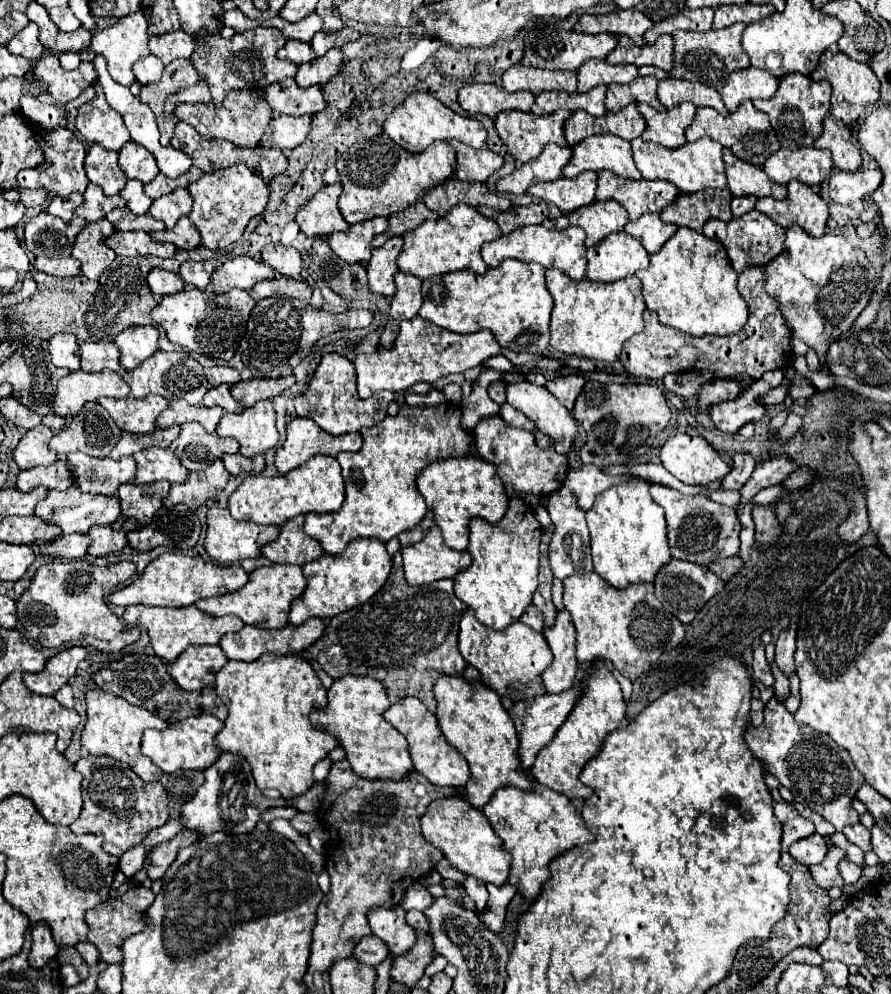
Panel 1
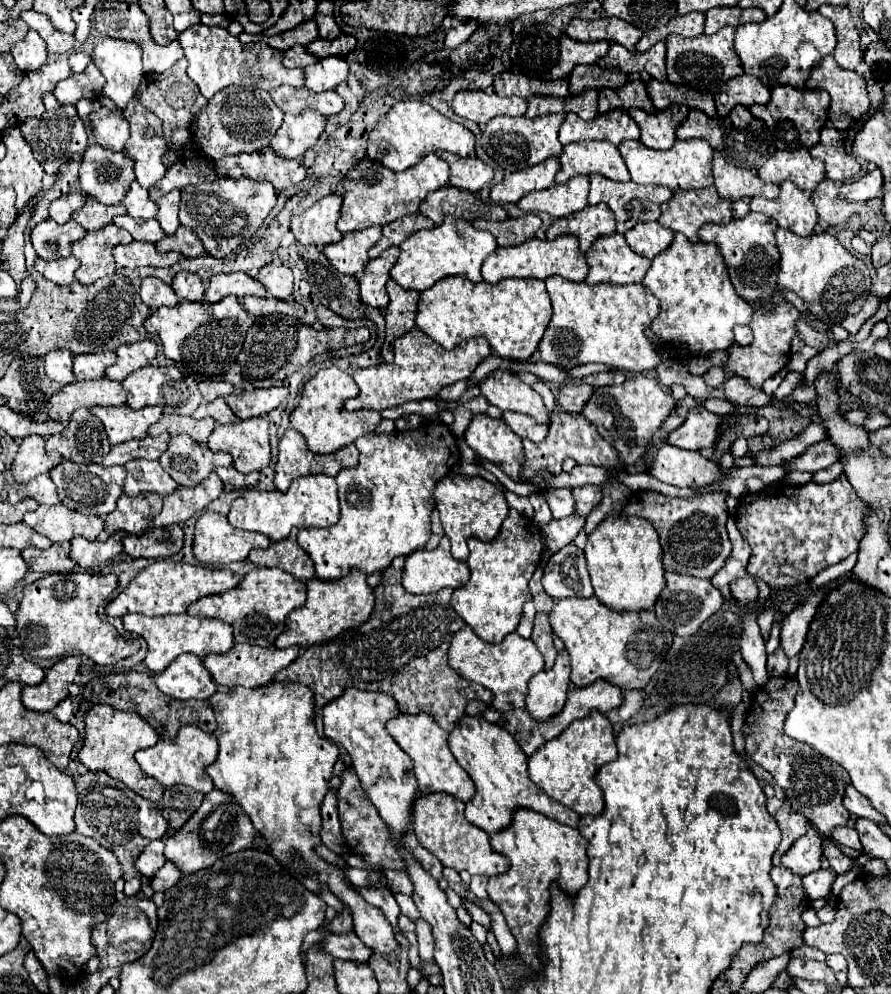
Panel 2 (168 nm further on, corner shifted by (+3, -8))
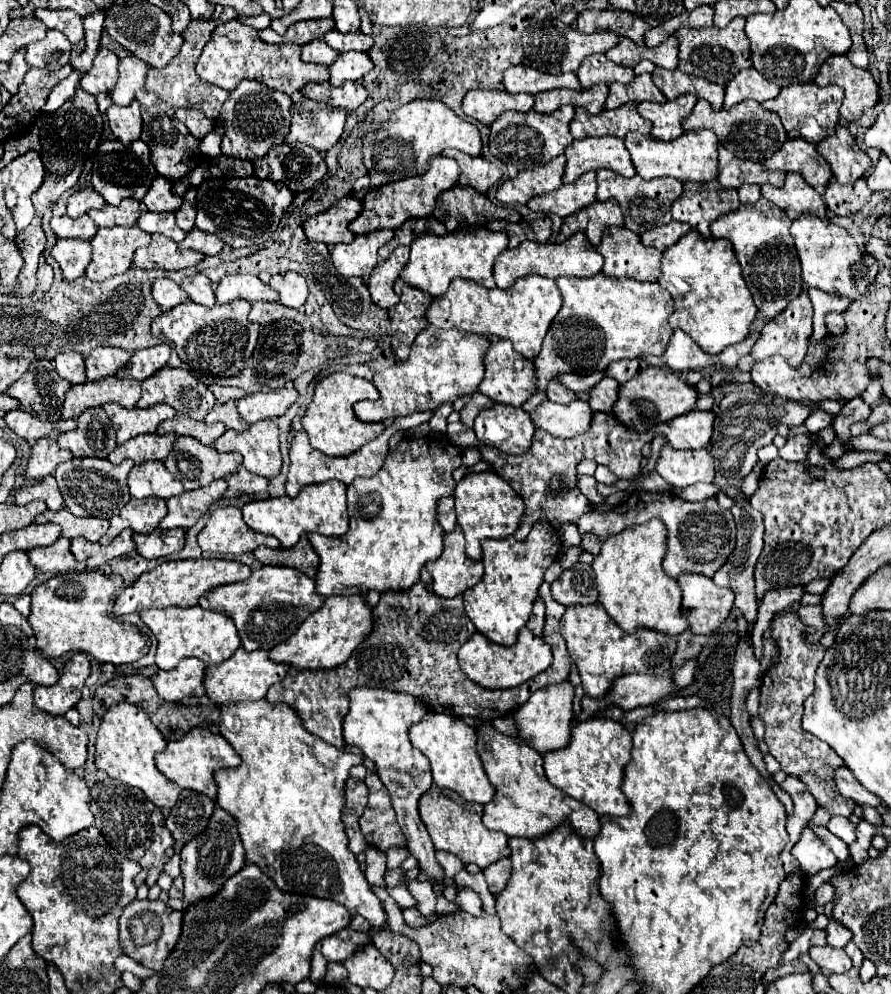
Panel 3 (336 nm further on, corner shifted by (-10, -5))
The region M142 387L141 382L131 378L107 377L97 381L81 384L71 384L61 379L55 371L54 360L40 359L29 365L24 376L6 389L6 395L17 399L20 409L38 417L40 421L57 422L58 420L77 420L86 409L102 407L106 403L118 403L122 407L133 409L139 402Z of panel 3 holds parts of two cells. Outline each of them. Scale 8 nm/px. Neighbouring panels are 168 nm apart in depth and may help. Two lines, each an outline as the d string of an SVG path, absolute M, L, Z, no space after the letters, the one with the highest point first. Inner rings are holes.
M40 359L29 365L24 376L6 389L6 395L17 399L20 409L40 421L57 422L65 393L72 386L55 371L54 360Z
M117 376L72 384L65 393L61 419L77 420L86 409L102 407L106 403L118 403L122 407L133 409L139 402L141 392L140 381Z

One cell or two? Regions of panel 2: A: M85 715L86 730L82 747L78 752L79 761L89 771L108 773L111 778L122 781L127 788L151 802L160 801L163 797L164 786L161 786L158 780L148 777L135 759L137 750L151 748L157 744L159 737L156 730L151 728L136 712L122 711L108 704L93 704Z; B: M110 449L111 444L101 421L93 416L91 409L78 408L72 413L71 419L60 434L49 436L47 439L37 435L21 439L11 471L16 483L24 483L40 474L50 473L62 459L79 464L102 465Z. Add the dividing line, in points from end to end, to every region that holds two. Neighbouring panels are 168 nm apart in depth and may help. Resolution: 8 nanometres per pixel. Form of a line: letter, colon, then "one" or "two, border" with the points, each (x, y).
A: one
B: two, border (45, 439), (44, 448), (48, 452), (56, 451), (62, 458)

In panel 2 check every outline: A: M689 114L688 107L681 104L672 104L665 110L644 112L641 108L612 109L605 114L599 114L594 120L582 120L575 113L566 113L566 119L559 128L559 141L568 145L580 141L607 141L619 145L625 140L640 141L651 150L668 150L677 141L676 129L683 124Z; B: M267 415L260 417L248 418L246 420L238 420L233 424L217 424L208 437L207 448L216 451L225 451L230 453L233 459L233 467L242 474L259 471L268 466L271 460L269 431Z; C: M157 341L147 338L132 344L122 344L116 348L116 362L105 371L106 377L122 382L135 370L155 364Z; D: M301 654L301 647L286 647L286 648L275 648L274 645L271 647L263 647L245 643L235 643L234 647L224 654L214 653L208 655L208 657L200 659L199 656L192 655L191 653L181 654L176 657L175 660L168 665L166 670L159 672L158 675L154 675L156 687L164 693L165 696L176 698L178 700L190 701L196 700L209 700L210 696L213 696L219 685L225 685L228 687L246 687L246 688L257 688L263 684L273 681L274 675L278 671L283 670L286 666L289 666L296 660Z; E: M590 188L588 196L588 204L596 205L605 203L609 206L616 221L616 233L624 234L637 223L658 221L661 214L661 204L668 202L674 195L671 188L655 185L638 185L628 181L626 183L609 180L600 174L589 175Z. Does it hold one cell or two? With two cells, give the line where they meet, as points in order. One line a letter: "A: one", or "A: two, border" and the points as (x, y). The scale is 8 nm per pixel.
A: two, border (627, 111), (629, 117), (639, 128), (639, 140)
B: one
C: one
D: two, border (203, 659), (203, 665), (211, 674), (211, 677), (219, 684)
E: one

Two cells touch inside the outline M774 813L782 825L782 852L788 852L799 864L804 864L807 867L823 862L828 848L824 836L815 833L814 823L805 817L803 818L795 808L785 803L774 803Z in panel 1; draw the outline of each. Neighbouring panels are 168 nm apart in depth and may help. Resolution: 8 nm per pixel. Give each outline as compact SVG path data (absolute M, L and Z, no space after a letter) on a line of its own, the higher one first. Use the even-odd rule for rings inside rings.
M774 803L774 813L782 825L782 852L788 852L791 844L815 833L814 823L805 817L803 818L795 808L788 806L788 804Z
M813 833L811 836L797 840L788 849L788 853L799 864L805 866L812 866L823 862L825 855L827 855L828 848L824 836L819 833Z

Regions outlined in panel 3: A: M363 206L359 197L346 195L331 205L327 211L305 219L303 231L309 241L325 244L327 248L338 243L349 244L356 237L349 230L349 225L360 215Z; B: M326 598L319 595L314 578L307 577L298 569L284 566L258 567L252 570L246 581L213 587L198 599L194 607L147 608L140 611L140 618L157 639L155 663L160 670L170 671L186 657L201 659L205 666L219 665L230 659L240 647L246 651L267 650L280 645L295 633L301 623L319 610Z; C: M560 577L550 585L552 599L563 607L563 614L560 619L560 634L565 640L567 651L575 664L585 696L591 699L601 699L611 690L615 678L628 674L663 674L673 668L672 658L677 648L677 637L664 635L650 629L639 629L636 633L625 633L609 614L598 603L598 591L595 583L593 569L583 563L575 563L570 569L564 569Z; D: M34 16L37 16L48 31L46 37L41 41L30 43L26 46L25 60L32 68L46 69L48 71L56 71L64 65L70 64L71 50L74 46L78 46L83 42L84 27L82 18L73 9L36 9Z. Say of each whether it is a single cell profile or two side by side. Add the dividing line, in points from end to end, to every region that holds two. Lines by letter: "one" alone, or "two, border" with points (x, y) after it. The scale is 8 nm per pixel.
A: one
B: two, border (198, 604), (205, 609), (226, 614), (234, 623), (240, 646)
C: two, border (597, 602), (571, 604), (563, 609)
D: two, border (48, 29), (56, 28), (59, 30), (73, 46)

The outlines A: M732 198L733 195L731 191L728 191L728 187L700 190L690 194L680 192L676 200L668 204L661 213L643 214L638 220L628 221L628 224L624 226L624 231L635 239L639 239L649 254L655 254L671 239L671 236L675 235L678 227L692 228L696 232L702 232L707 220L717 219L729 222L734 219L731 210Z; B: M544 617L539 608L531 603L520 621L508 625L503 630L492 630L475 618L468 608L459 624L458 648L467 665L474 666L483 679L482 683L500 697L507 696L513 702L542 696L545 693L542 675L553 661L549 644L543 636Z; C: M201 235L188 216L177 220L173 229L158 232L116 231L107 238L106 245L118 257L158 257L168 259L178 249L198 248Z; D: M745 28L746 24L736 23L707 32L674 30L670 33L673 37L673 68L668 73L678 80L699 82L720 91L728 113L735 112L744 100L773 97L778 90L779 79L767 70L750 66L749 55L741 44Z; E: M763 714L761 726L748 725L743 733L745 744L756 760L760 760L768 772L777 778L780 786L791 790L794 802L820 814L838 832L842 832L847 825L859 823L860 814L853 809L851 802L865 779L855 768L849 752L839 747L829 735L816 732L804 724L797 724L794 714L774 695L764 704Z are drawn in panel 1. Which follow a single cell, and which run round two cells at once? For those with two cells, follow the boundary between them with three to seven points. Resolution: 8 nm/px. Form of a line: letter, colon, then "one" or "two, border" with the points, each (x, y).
A: two, border (660, 213), (659, 216), (662, 221), (674, 223), (678, 226)
B: two, border (519, 621), (531, 627), (542, 632)
C: two, border (150, 233), (150, 236), (155, 241), (170, 242), (177, 249)
D: two, border (749, 64), (747, 67), (733, 71), (725, 79), (719, 88), (720, 90)
E: one

